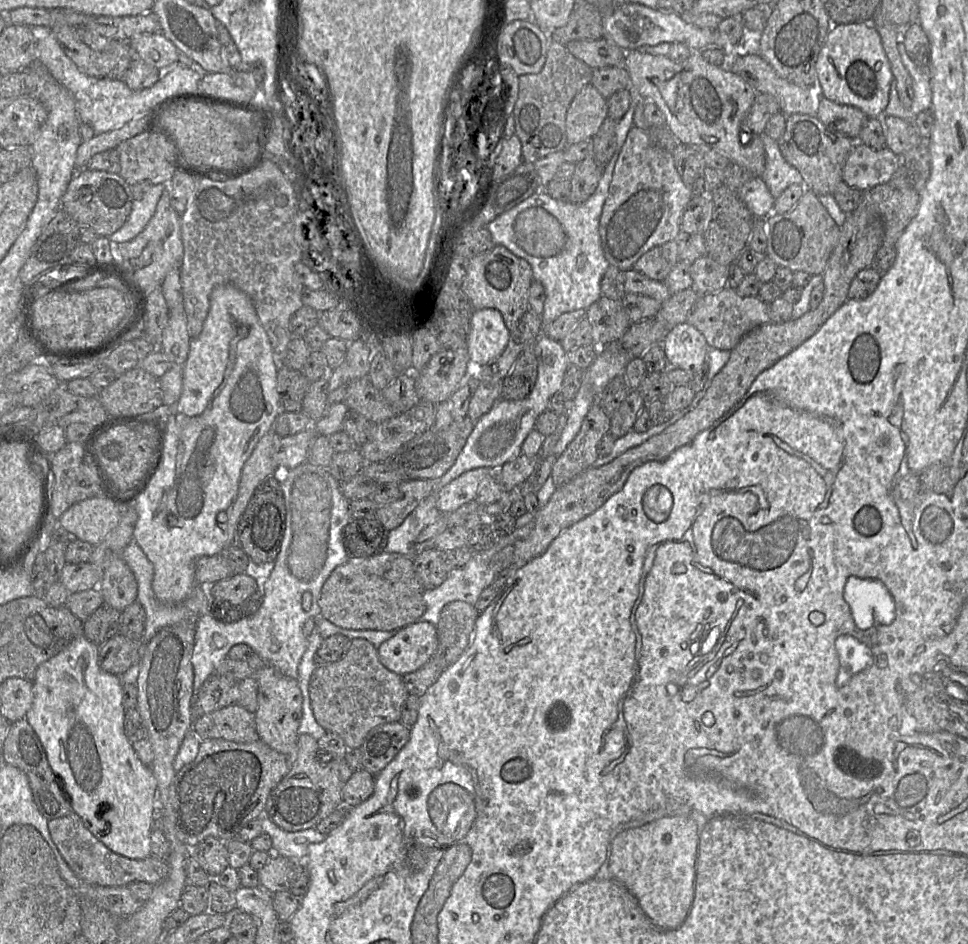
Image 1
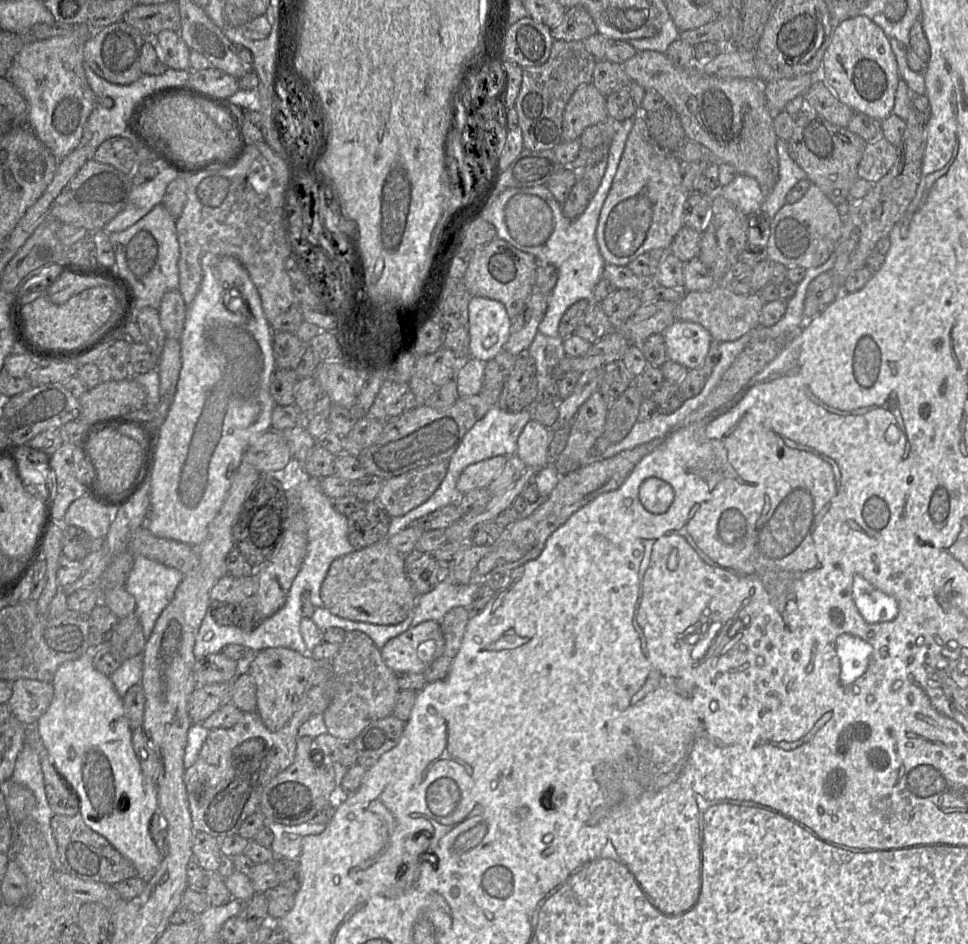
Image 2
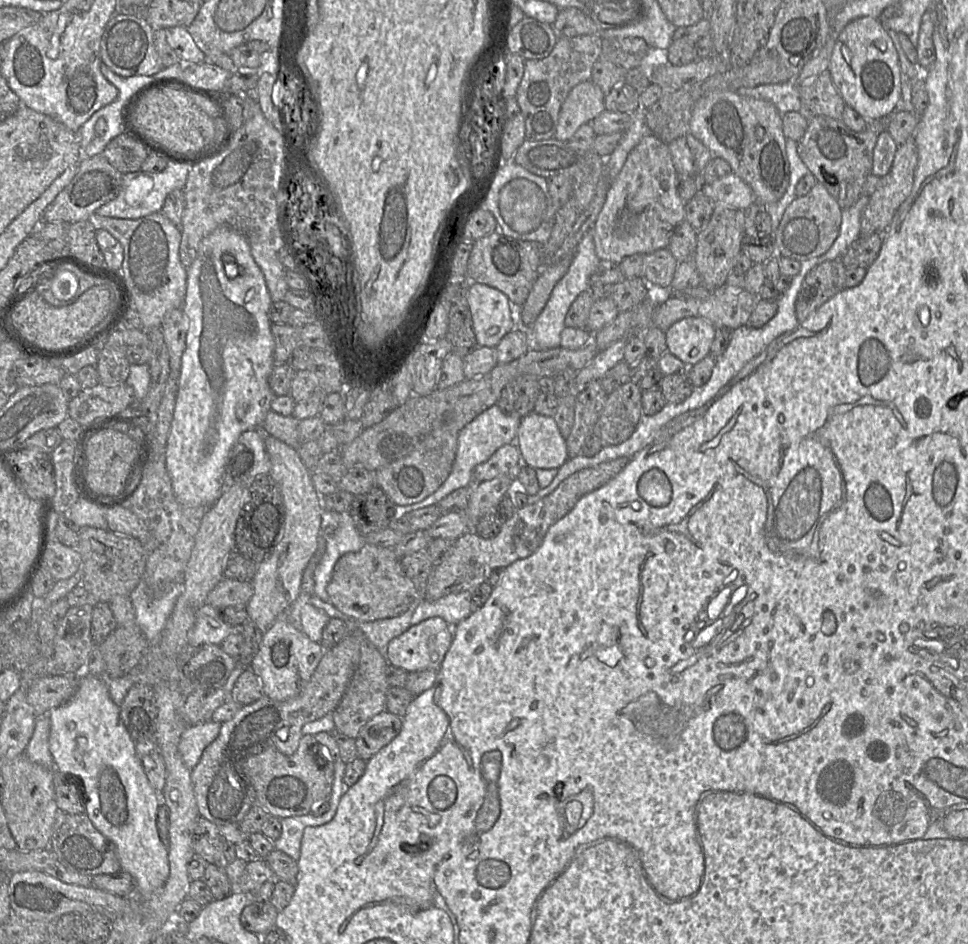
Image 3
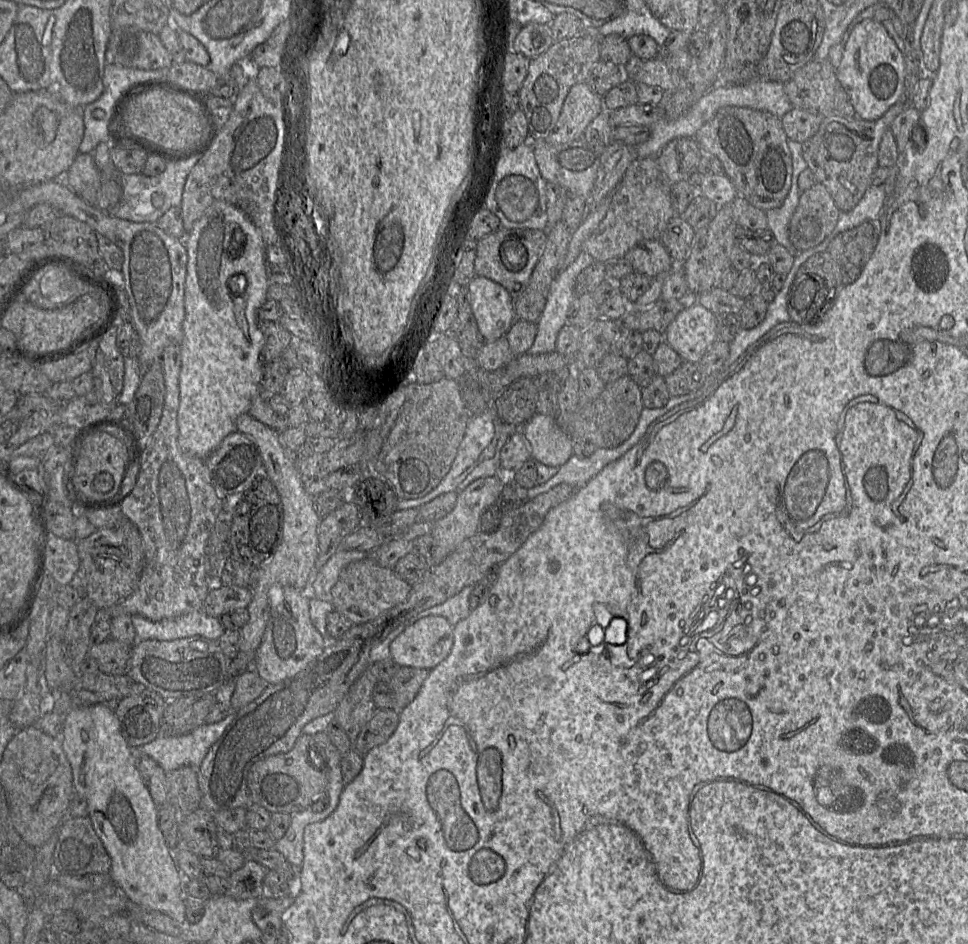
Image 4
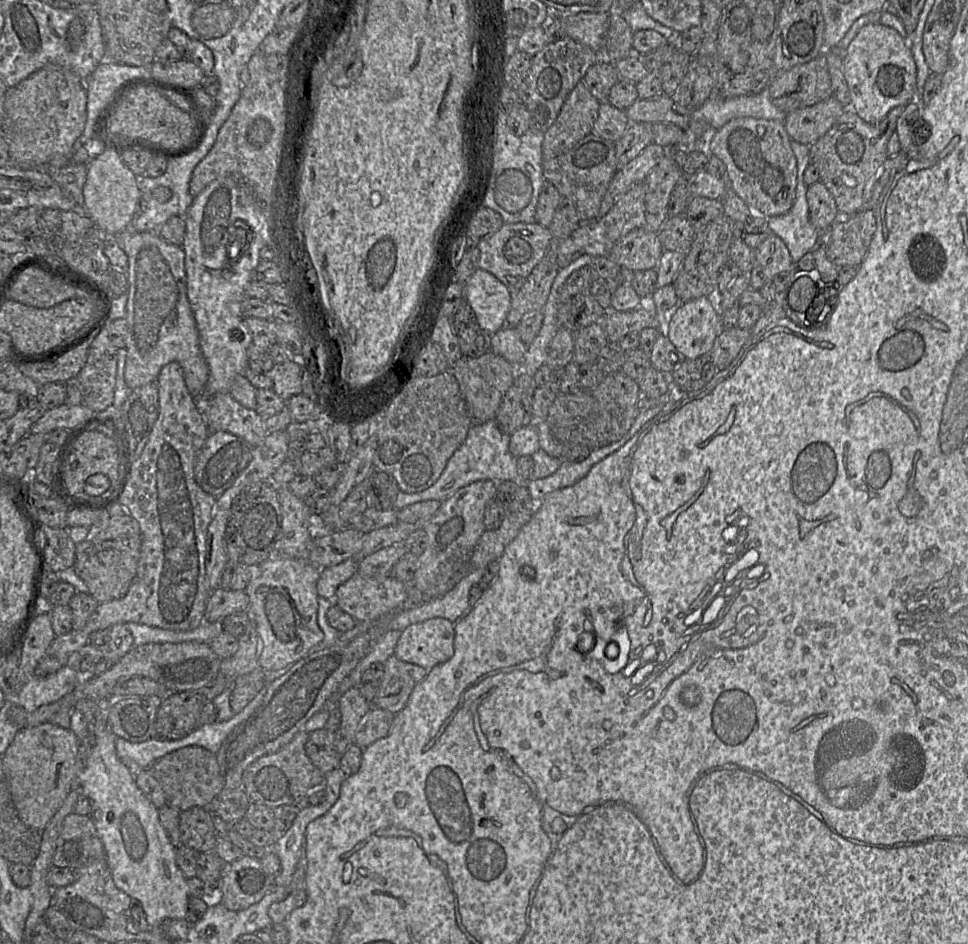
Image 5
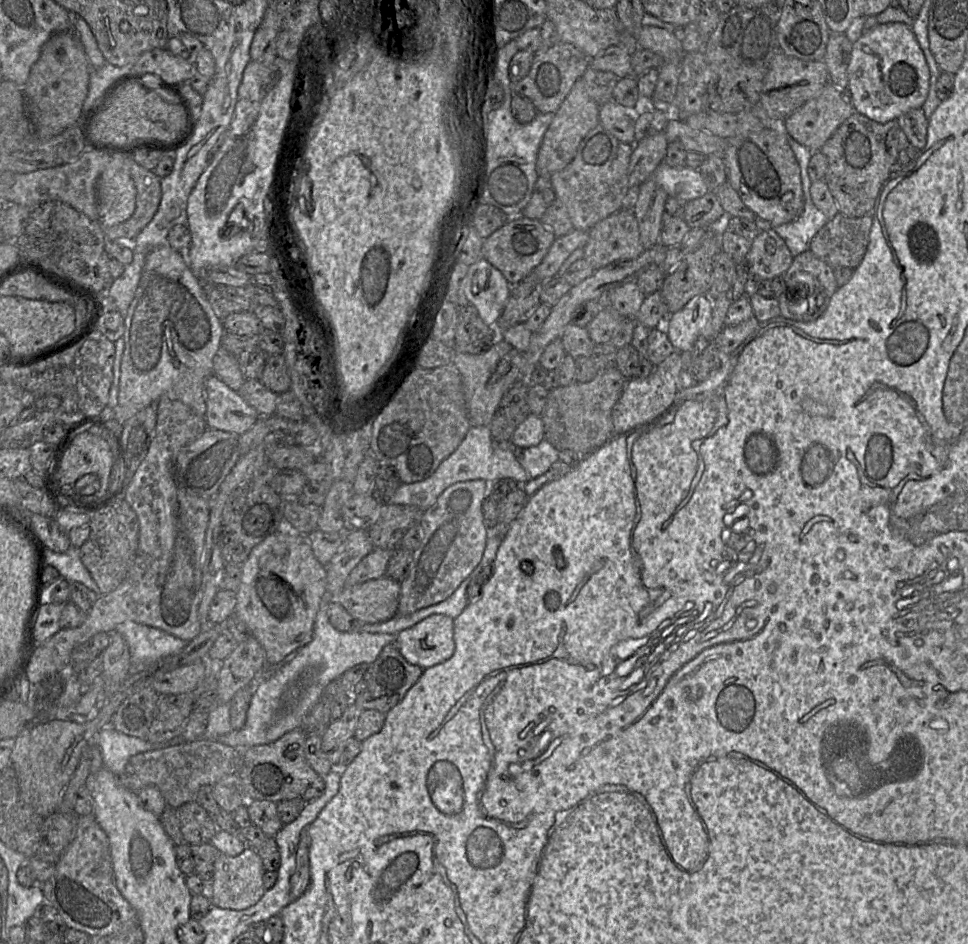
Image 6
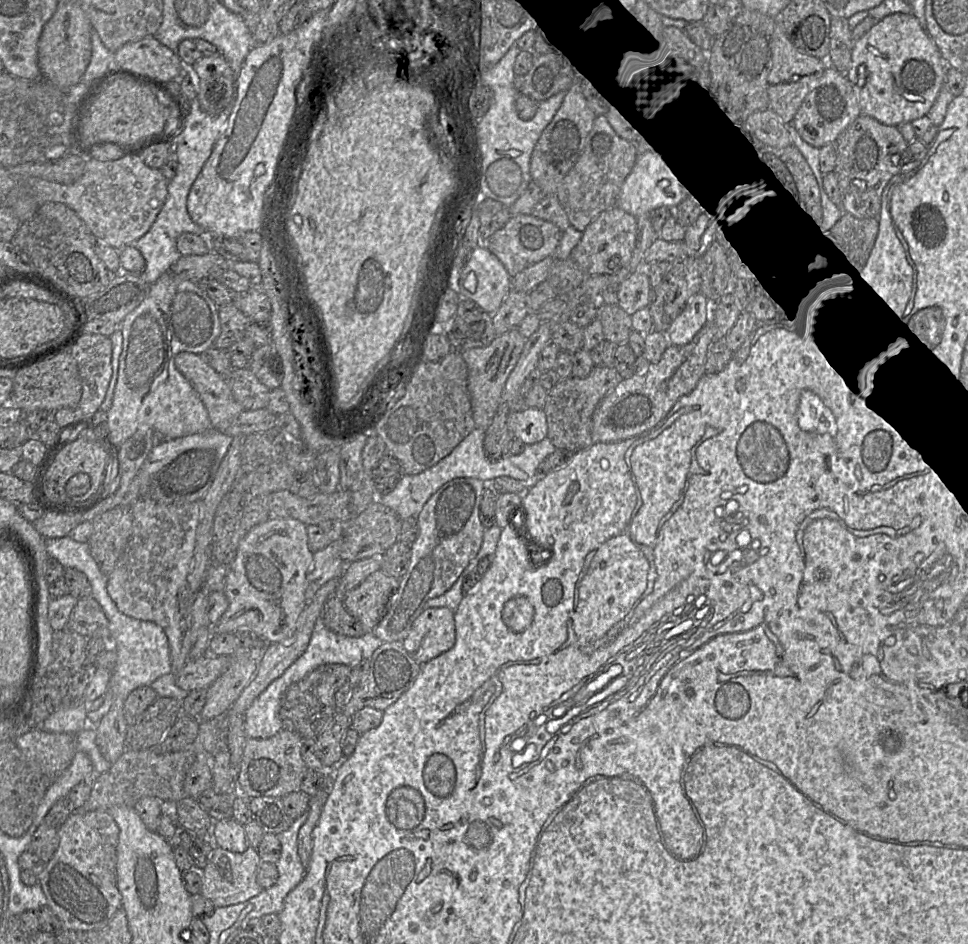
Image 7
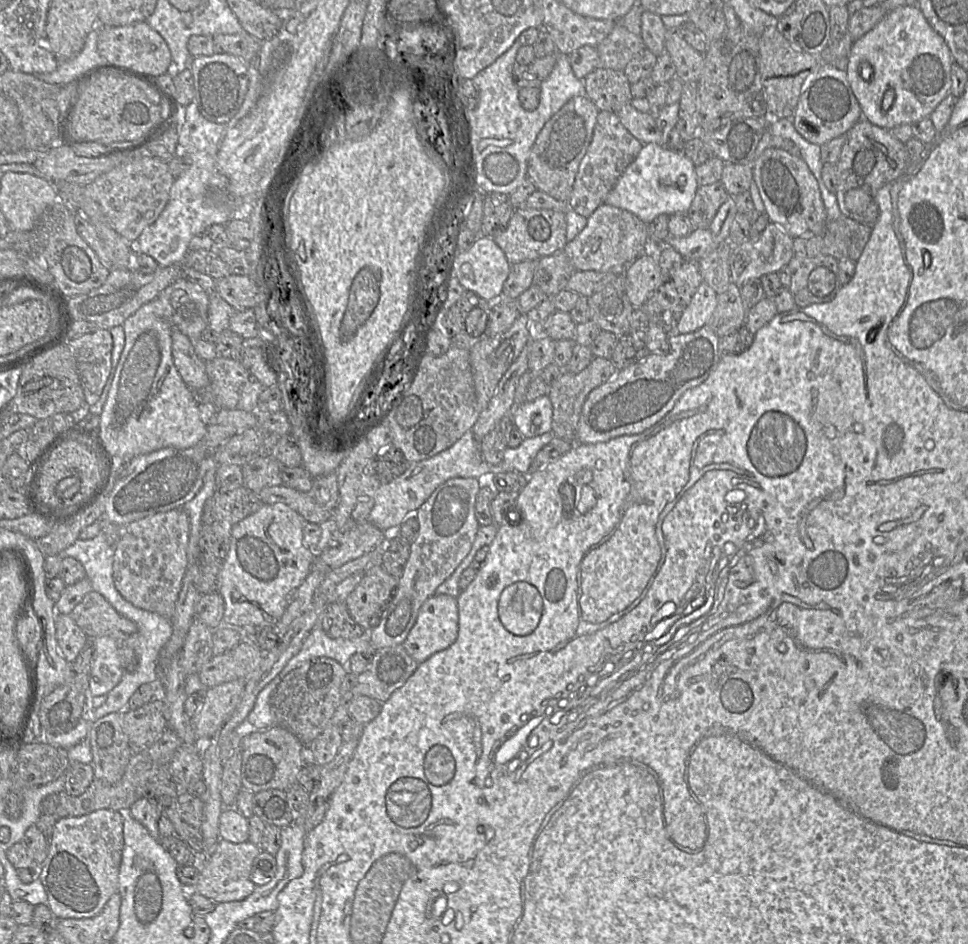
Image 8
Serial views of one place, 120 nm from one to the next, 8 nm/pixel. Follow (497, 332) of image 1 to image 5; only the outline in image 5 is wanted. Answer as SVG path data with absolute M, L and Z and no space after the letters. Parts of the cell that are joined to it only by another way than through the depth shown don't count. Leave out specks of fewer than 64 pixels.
M478 268L464 284L464 296L483 330L494 334L506 326L512 293L494 275Z

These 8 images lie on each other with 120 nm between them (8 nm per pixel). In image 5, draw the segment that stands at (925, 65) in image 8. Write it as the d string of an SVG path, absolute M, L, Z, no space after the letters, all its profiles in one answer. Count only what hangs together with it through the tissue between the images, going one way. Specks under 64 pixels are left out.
M878 23L861 27L843 53L850 108L865 122L878 123L888 112L916 100L916 64L907 39Z

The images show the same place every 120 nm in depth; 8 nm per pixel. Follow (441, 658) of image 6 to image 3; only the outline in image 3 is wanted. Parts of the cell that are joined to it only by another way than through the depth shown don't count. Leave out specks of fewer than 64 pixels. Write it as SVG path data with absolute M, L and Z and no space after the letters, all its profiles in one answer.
M432 617L411 626L406 632L392 639L388 644L389 665L406 672L437 670L440 668L453 641L453 627L439 617Z

